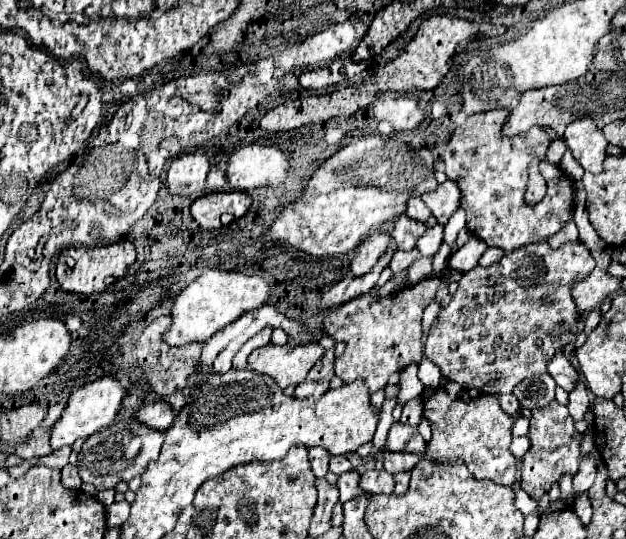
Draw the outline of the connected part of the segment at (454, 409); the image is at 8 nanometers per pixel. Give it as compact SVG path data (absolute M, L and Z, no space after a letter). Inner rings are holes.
M437 388L431 398L425 400L425 418L433 428L433 438L427 444L425 454L437 464L455 462L457 458L465 460L469 472L475 478L487 478L491 482L513 486L519 466L517 458L509 452L511 444L511 426L515 418L507 416L497 396L485 394L479 400L453 400L445 388Z

